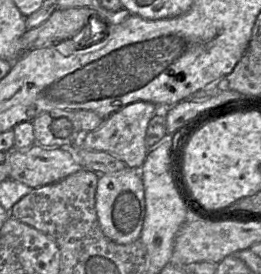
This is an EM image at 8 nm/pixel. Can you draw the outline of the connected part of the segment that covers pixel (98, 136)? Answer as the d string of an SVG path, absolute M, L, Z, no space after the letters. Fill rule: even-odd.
M147 101L131 103L105 118L97 129L84 133L80 145L88 150L107 152L123 161L127 167L140 169L150 149L146 145L145 137L156 109L155 104Z

